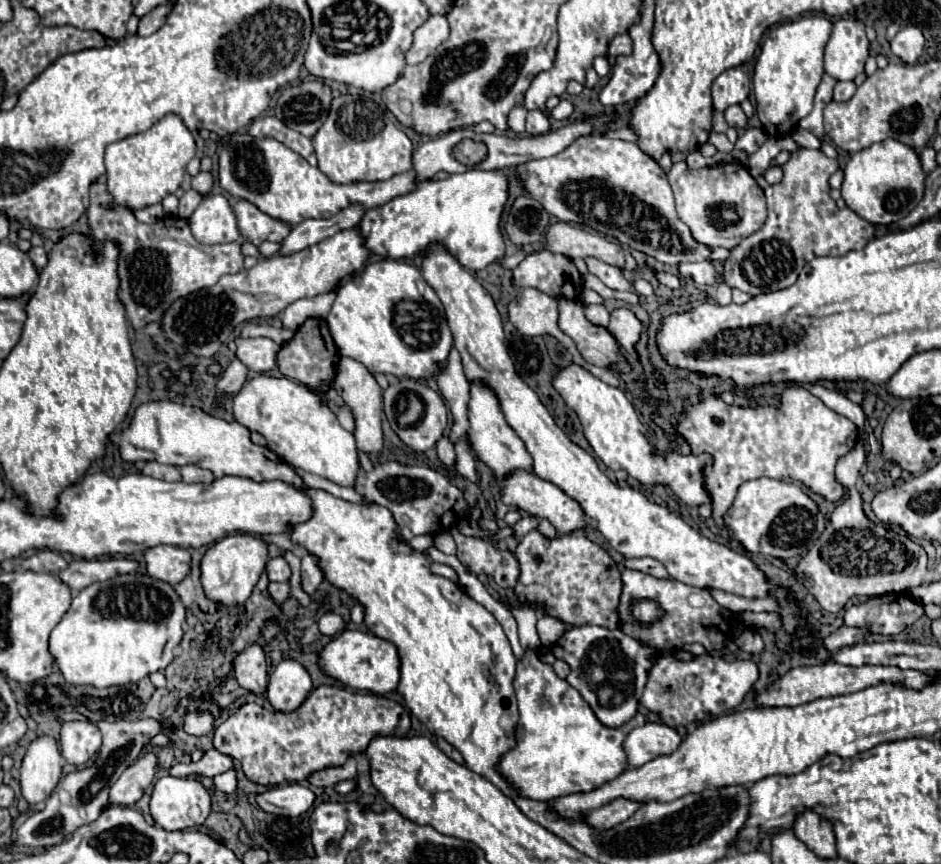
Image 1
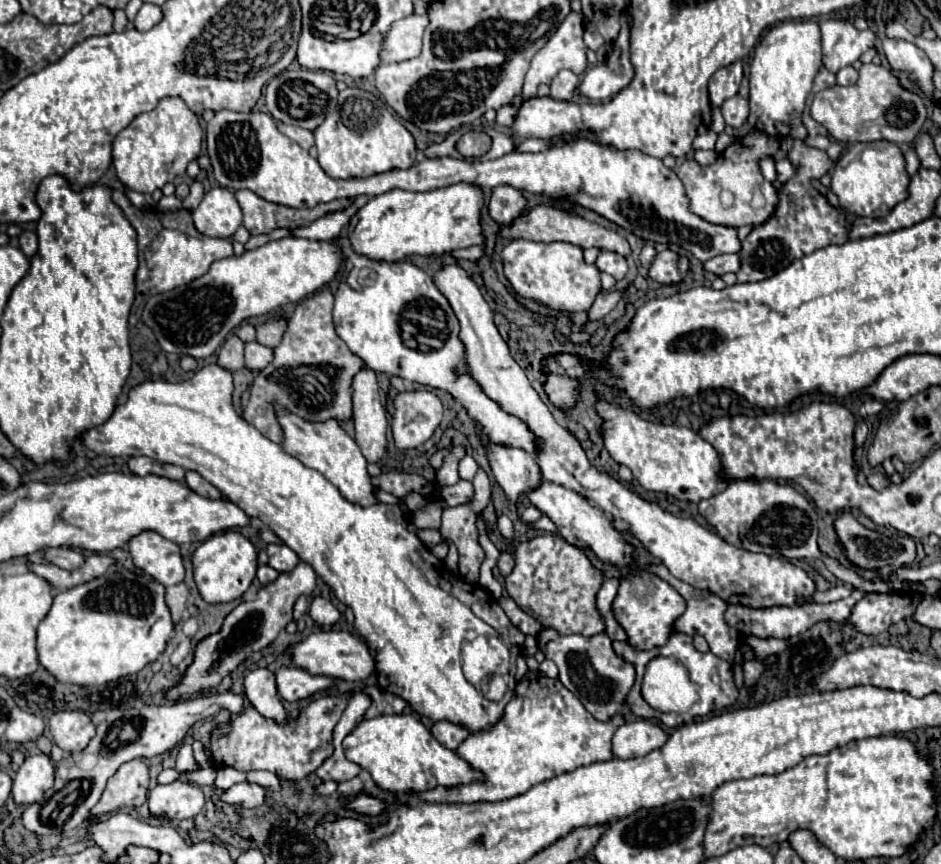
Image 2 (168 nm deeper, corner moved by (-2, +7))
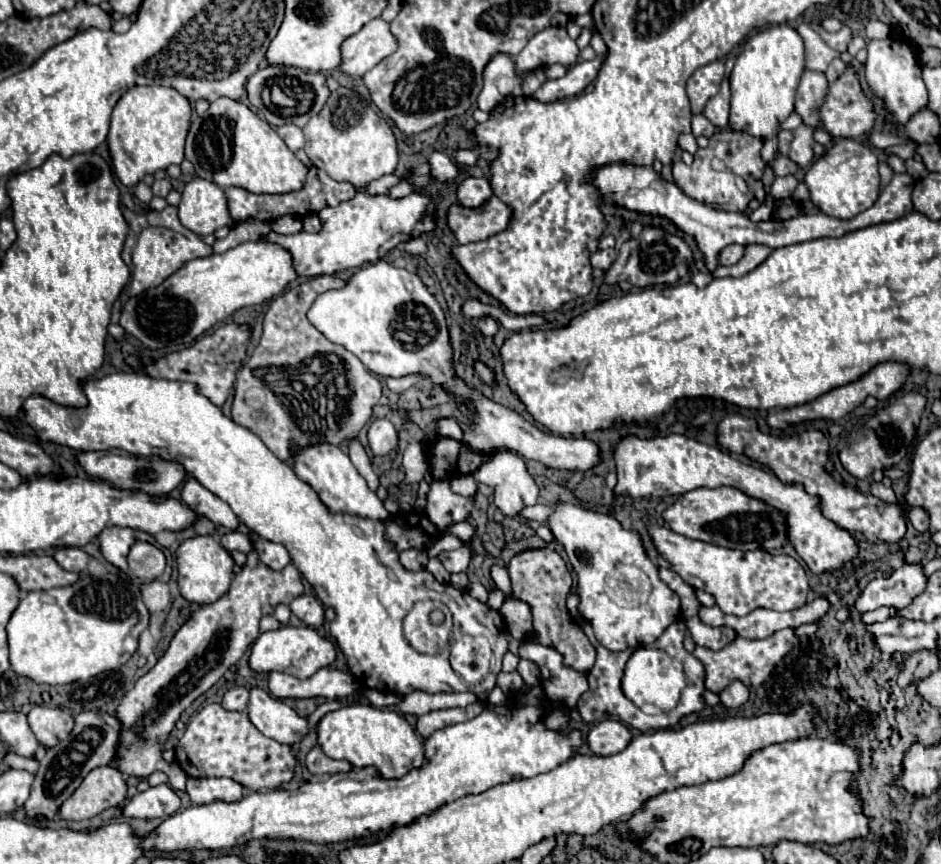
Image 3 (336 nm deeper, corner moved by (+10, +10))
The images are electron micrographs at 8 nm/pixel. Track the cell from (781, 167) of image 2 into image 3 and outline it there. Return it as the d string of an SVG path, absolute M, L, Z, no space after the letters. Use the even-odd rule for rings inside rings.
M783 155L775 157L775 161L771 163L771 169L773 169L775 177L785 177L789 173L797 173L799 171L799 167L789 157L783 157Z

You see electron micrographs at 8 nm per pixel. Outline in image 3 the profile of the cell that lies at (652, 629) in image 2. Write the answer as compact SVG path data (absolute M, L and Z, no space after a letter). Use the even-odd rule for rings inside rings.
M557 503L549 529L563 543L579 577L579 611L591 623L597 641L609 651L653 645L677 619L679 597L657 575L657 565L647 557L637 533L627 531L617 519L573 503Z

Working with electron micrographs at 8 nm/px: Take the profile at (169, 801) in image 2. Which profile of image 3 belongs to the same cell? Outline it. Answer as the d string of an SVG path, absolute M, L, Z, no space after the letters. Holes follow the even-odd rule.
M157 785L149 787L147 791L137 793L123 809L125 817L137 817L137 819L165 819L177 813L181 807L181 799L169 785Z

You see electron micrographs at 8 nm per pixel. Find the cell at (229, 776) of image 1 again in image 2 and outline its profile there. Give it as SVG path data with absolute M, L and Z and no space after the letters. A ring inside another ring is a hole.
M201 768L201 770L191 772L191 774L181 774L179 780L191 782L191 784L197 784L197 786L209 786L209 784L215 782L215 774L217 774L215 768Z

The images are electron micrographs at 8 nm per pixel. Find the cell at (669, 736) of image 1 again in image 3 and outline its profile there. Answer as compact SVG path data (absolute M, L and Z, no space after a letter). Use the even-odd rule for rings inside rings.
M605 719L597 723L587 735L589 749L595 755L615 755L623 751L623 747L627 747L631 739L633 739L631 731L621 721L615 721L615 719Z

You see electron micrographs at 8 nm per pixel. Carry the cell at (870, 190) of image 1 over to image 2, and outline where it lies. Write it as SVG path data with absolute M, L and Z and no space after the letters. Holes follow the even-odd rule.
M887 140L879 142L857 142L851 146L833 168L833 186L829 190L839 198L839 206L855 216L871 216L881 218L891 208L897 206L903 198L907 198L909 176L905 172L905 162L901 150Z

